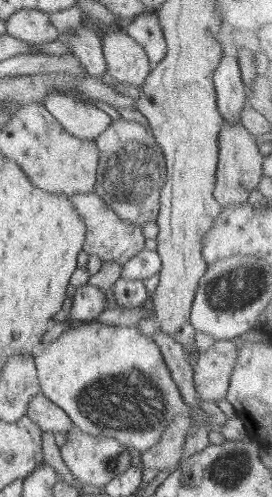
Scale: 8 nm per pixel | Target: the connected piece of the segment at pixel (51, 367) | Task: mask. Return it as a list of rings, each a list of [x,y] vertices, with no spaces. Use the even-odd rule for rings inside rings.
[[[95,320],[70,322],[70,327],[56,341],[37,348],[35,363],[43,397],[60,407],[73,421],[74,428],[87,434],[116,439],[127,448],[135,447],[143,452],[160,442],[162,432],[176,417],[193,419],[193,409],[180,397],[178,384],[174,382],[160,349],[137,326],[108,325]]]

